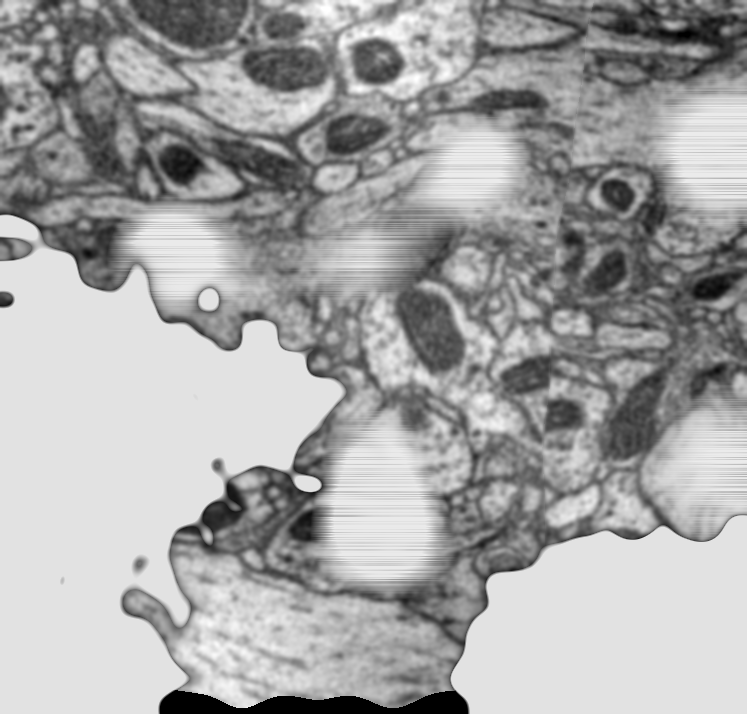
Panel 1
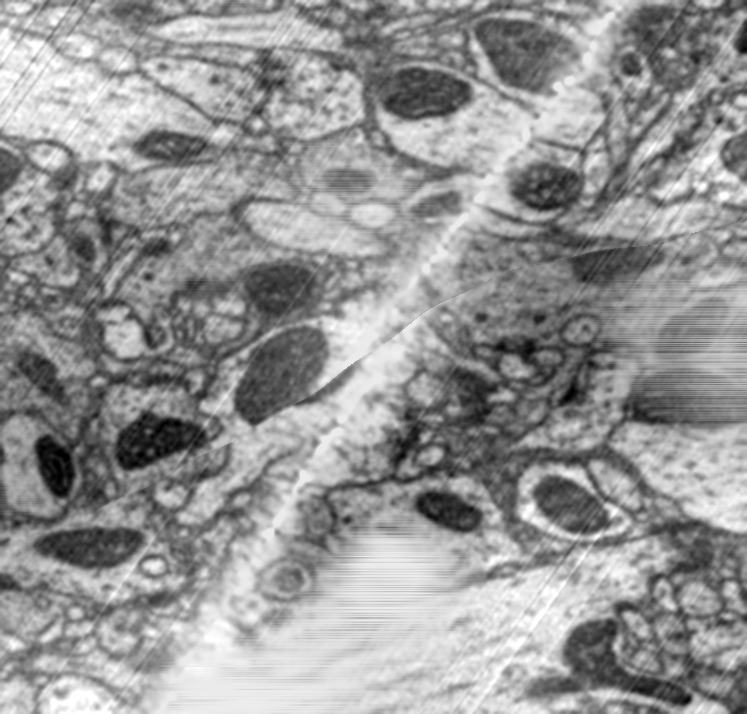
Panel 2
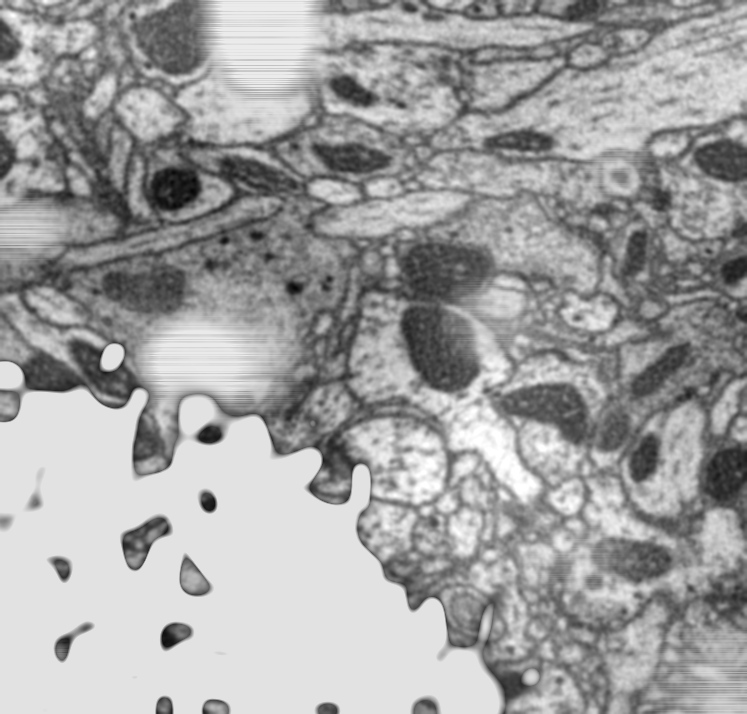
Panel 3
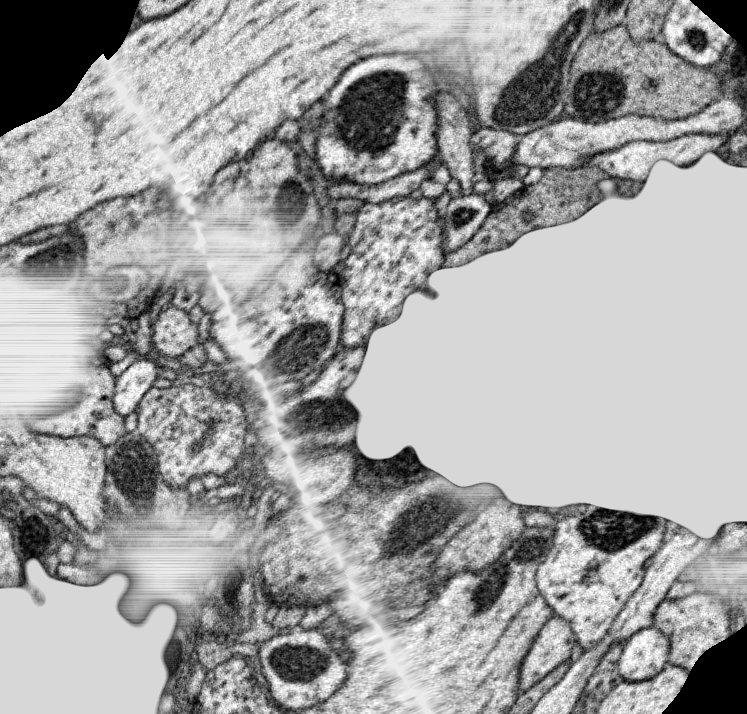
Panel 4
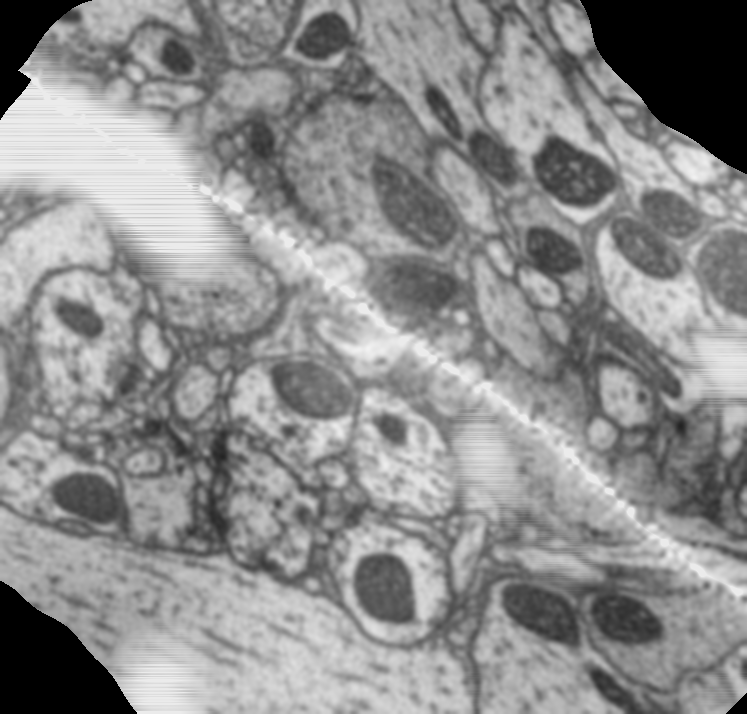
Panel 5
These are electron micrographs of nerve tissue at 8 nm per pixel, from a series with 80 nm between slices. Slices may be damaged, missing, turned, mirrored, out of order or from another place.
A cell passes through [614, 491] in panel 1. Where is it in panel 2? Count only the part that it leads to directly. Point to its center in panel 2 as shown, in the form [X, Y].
[95, 550]

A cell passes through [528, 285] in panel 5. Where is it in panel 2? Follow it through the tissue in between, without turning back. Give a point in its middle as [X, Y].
[373, 214]

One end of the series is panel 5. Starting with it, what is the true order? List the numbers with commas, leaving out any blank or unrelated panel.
5, 4, 1, 3, 2

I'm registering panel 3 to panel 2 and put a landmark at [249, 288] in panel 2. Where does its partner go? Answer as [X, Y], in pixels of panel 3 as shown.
[486, 266]

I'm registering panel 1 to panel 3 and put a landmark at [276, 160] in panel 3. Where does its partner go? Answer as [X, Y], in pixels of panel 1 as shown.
[301, 153]

